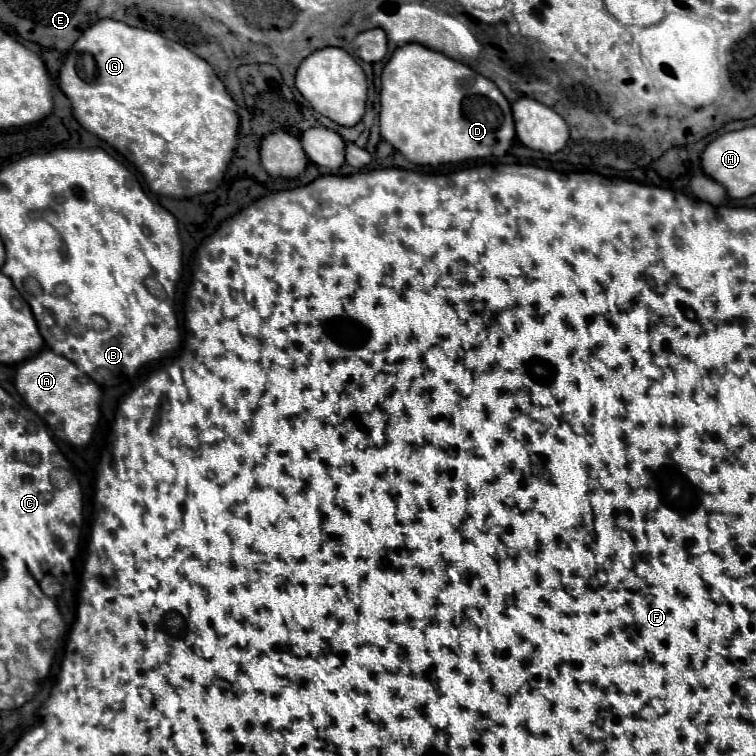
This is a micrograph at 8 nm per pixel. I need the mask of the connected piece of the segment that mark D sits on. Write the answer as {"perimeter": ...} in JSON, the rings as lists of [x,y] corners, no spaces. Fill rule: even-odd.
{"perimeter":[[[406,43],[392,53],[382,71],[380,135],[414,165],[442,165],[504,155],[514,141],[514,127],[510,103],[490,79],[424,45]]]}

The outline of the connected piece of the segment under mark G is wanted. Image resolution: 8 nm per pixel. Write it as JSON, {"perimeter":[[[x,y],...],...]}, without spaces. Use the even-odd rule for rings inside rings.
{"perimeter":[[[100,19],[68,51],[60,67],[60,89],[70,99],[76,121],[134,165],[144,175],[152,193],[194,197],[214,191],[222,181],[237,145],[240,121],[236,103],[226,93],[214,69],[180,43],[122,21]]]}

